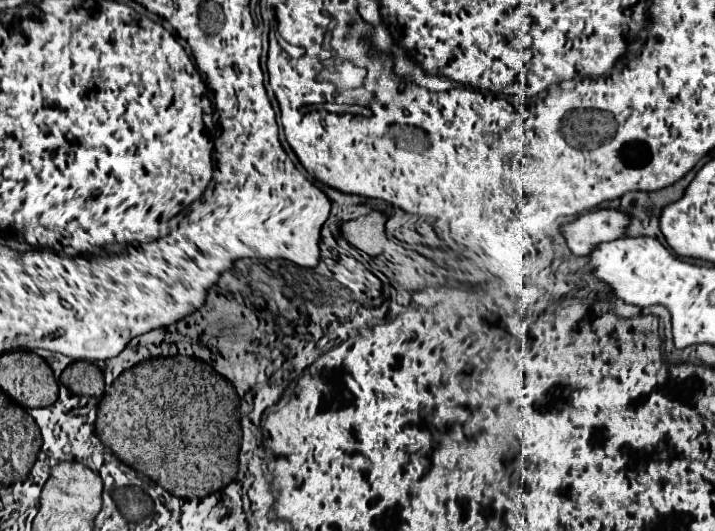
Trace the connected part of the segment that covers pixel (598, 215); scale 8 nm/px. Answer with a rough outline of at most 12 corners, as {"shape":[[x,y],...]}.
{"shape":[[597,209],[563,223],[573,255],[623,237],[629,217]]}

